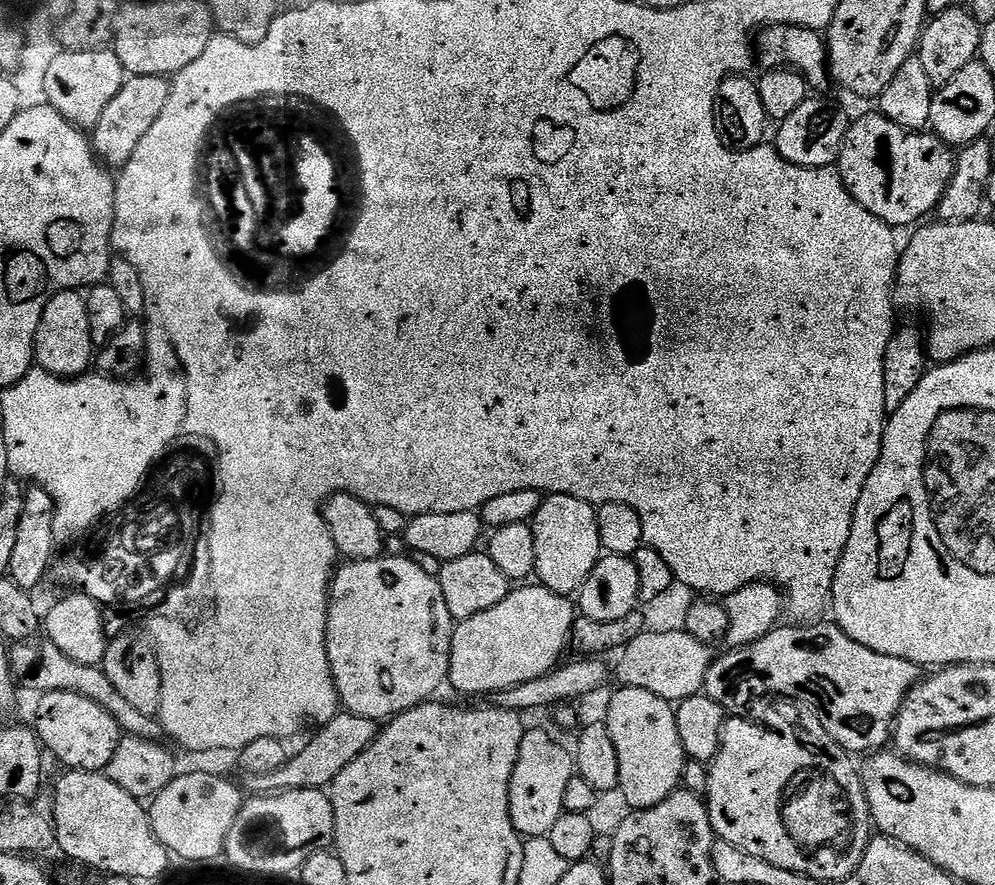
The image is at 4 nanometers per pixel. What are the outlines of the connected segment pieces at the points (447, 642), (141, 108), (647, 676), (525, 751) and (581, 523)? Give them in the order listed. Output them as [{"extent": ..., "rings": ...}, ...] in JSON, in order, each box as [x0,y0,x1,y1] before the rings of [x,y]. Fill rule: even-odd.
[{"extent":[326,554,454,722],"rings":[[[385,554],[379,560],[370,562],[344,562],[337,567],[330,585],[328,593],[328,629],[326,630],[326,646],[328,647],[328,661],[332,677],[336,683],[336,692],[340,696],[341,705],[347,711],[358,714],[367,720],[377,722],[387,721],[393,716],[401,716],[404,712],[409,712],[422,703],[431,701],[432,696],[448,680],[448,667],[451,660],[451,642],[454,629],[454,621],[450,610],[446,610],[446,598],[442,598],[442,586],[435,575],[432,576],[420,564],[415,564],[412,560],[407,560],[404,556],[391,556]]]},{"extent":[90,75,171,170],"rings":[[[129,75],[125,79],[122,90],[114,94],[110,106],[102,110],[102,118],[98,118],[96,127],[90,132],[92,151],[109,169],[119,170],[126,162],[130,162],[130,154],[138,150],[138,142],[142,142],[142,138],[150,134],[150,126],[154,126],[154,122],[162,118],[162,110],[170,98],[171,89],[167,76]]]},{"extent":[614,632,713,704],"rings":[[[641,632],[638,638],[632,639],[621,651],[618,668],[614,676],[621,687],[648,690],[671,704],[677,704],[688,697],[697,696],[703,691],[706,674],[713,664],[713,649],[697,640],[689,641],[688,648],[666,646],[669,635]]]},{"extent":[510,727,577,837],"rings":[[[529,727],[525,731],[522,746],[518,748],[518,762],[510,778],[510,818],[521,837],[547,836],[550,830],[554,830],[554,822],[558,822],[558,818],[565,813],[562,798],[566,794],[566,785],[574,775],[577,775],[576,761],[569,749],[567,752],[544,728]]]},{"extent":[530,495,602,597],"rings":[[[545,495],[541,502],[541,508],[530,521],[534,530],[534,554],[536,555],[535,575],[539,583],[560,596],[571,597],[579,593],[580,587],[590,578],[594,566],[602,558],[600,539],[598,538],[598,518],[596,508],[591,504],[582,502],[573,496]]]}]

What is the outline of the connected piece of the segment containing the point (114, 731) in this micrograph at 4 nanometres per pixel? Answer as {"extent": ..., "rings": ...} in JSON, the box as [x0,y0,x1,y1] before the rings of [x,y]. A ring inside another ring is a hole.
{"extent":[34,692,122,772],"rings":[[[46,692],[39,697],[40,705],[36,708],[36,724],[34,731],[41,745],[65,769],[74,772],[104,772],[108,767],[110,758],[114,758],[114,750],[118,750],[118,742],[122,735],[118,722],[98,706],[98,702],[90,702],[90,698],[82,698],[82,694],[69,692]]]}

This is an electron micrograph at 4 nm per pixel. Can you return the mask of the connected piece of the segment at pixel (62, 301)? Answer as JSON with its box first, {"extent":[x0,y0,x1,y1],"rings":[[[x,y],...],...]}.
{"extent":[34,291,94,378],"rings":[[[79,291],[59,292],[48,299],[46,310],[42,310],[42,318],[38,322],[34,360],[39,367],[61,378],[83,376],[93,367],[94,345],[88,302]]]}

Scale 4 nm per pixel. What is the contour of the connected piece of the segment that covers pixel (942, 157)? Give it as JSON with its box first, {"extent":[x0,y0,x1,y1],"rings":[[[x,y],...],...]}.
{"extent":[838,114,957,226],"rings":[[[883,114],[875,115],[851,121],[838,157],[840,177],[846,190],[850,190],[855,200],[862,206],[866,206],[866,210],[870,210],[870,214],[874,214],[882,222],[893,226],[919,225],[925,218],[931,217],[936,207],[940,205],[942,194],[946,194],[952,181],[957,157],[950,145],[931,131],[911,132],[908,128],[890,122]]]}

